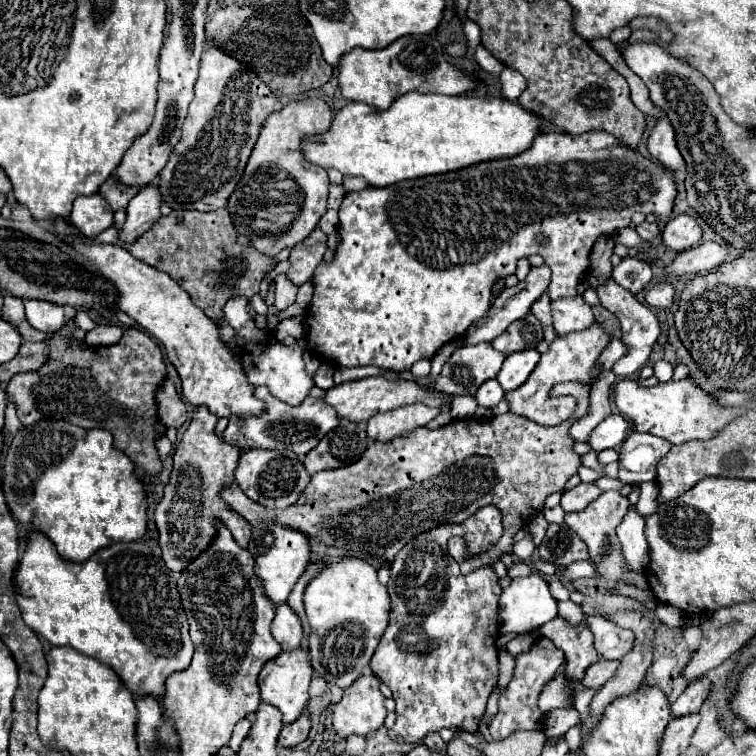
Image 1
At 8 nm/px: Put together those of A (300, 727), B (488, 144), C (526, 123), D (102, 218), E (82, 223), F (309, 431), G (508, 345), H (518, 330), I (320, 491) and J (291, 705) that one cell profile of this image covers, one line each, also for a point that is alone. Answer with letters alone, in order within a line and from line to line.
A
B C
D E
F
G H
I
J

